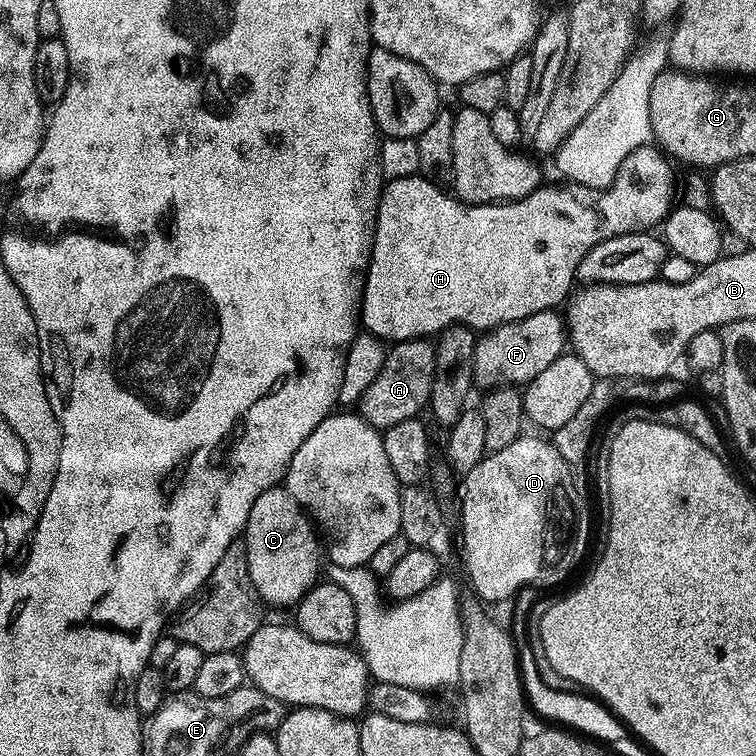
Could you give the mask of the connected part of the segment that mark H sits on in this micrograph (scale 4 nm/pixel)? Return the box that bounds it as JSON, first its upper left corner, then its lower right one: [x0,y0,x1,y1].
[358,146,674,342]

